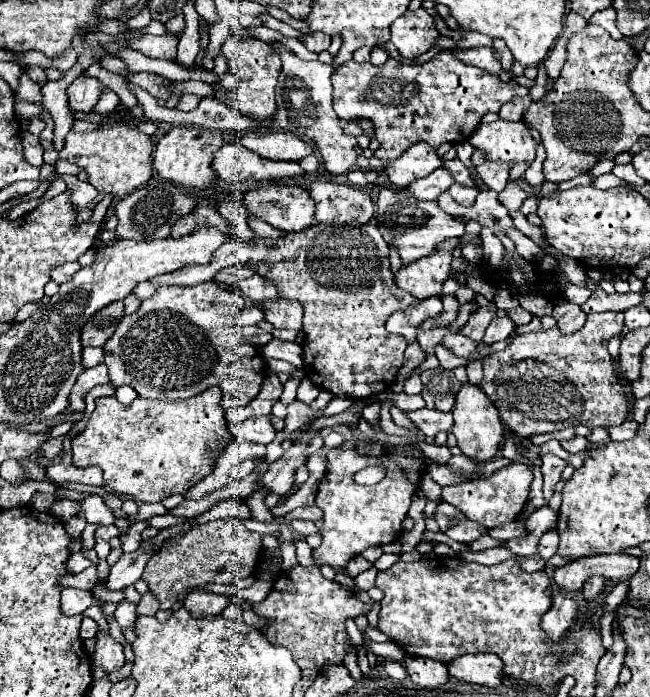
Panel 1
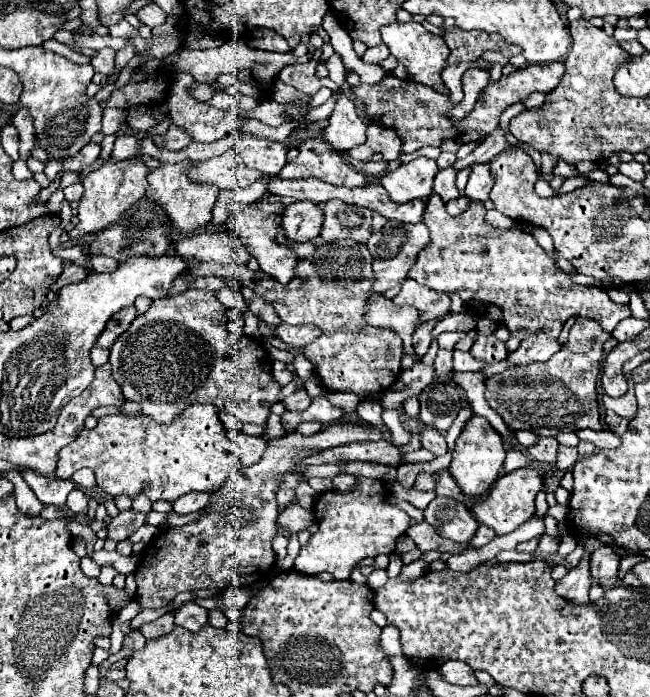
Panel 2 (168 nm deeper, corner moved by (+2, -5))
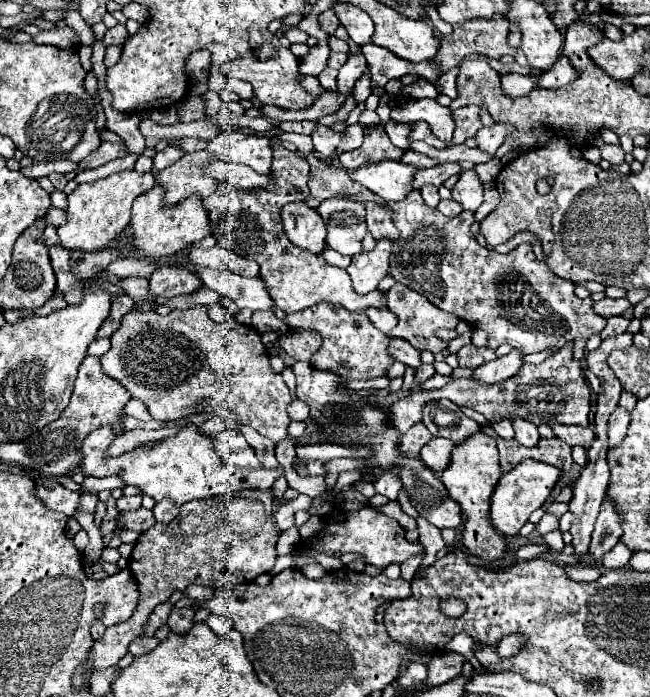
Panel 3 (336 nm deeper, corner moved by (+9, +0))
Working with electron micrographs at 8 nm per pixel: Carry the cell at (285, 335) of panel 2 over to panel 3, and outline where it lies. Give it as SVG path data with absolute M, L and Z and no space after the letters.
M297 329L295 333L289 331L281 337L281 347L295 361L309 361L311 355L321 347L321 335L309 329Z

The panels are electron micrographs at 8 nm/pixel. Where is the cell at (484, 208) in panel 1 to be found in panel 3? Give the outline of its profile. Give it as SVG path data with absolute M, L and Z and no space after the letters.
M315 155L307 157L311 165L311 175L309 175L309 191L317 201L325 201L331 197L349 197L359 203L379 203L385 205L393 211L393 223L399 229L399 239L393 243L393 253L389 257L389 275L401 283L407 285L409 289L421 293L425 299L429 299L435 307L441 311L453 313L459 319L465 319L471 327L483 329L487 333L487 347L497 349L503 343L509 343L513 349L519 349L523 355L529 353L539 353L545 349L561 349L565 343L573 343L573 357L583 359L585 355L585 341L593 333L601 333L607 319L599 317L593 313L593 301L591 299L579 299L573 293L575 283L565 281L557 277L543 261L539 261L529 243L523 243L515 247L507 255L499 255L487 247L481 247L471 231L471 225L475 223L475 213L473 211L463 211L459 217L445 217L437 209L429 209L419 191L411 191L409 197L397 203L387 203L381 201L377 195L373 195L369 189L363 185L357 185L351 181L349 173L343 167L327 165L319 161Z

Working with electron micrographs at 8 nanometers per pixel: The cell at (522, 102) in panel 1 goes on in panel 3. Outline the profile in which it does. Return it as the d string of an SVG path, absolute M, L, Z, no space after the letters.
M443 163L443 165L435 165L431 169L423 169L423 171L417 171L415 173L415 179L413 179L413 189L419 191L421 187L425 185L443 185L445 179L449 179L451 175L457 175L461 173L461 167L459 165L453 165L453 163Z

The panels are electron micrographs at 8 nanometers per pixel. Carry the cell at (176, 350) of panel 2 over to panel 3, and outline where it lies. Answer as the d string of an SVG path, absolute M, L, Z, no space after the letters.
M203 305L185 311L171 311L165 317L155 311L129 311L123 317L121 327L111 335L111 351L101 357L101 365L109 377L117 379L135 399L141 399L147 405L153 419L177 421L193 413L203 413L209 417L225 417L233 423L251 425L273 443L281 443L287 437L287 425L291 423L287 413L291 393L281 375L271 369L269 353L261 341L261 335L235 319L225 323L211 321L207 307Z

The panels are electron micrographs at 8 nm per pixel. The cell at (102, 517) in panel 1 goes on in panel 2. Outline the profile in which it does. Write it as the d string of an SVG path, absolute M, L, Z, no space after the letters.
M72 490L68 494L68 508L74 514L86 514L86 510L88 510L88 498L86 498L86 494L80 492L80 490Z

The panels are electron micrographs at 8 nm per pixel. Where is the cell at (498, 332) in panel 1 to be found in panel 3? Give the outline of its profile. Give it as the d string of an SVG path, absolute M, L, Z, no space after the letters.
M465 345L459 353L457 353L457 359L459 359L459 367L469 367L469 369L475 369L483 363L489 363L493 361L497 355L493 349L489 347L475 347L475 345Z

